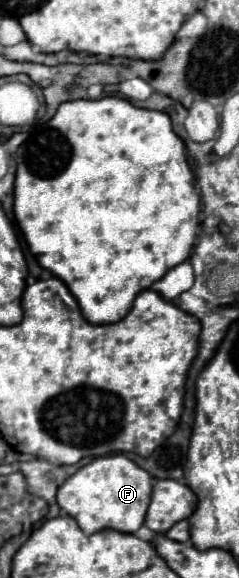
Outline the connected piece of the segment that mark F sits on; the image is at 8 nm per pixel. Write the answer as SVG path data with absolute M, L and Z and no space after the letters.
M108 455L90 461L72 477L68 477L58 489L58 505L66 515L74 517L80 529L88 535L106 527L114 527L124 533L136 533L144 523L150 491L152 477L142 467L124 455Z

